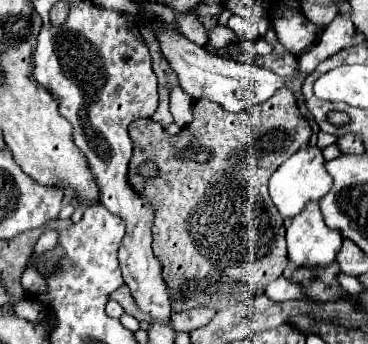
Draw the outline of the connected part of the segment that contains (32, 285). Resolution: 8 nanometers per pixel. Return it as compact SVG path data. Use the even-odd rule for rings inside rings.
M28 265L22 274L21 284L24 291L32 296L38 296L47 291L43 277L36 271L34 265Z

